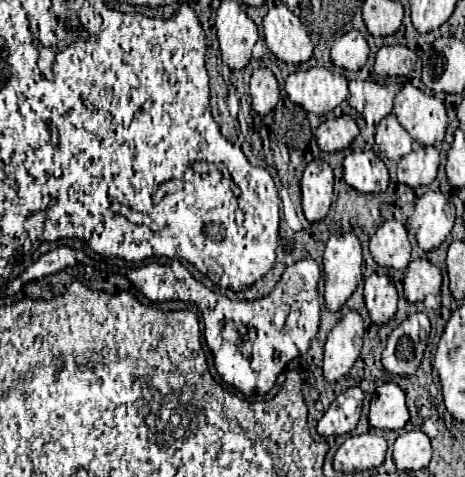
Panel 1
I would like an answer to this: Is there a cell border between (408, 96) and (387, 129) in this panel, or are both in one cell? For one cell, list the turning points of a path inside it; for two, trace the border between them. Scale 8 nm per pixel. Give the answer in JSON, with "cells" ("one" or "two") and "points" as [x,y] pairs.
{"cells":"two","points":[[392,112],[394,112],[401,127],[409,133],[411,139],[414,139],[415,145]]}

